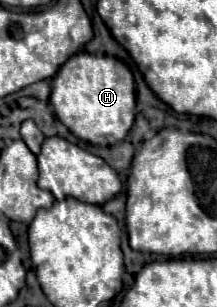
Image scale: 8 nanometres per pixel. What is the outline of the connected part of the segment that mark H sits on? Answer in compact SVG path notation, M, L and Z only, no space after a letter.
M77 52L53 77L51 104L57 118L81 140L109 146L121 142L135 118L135 82L128 66L113 56Z

